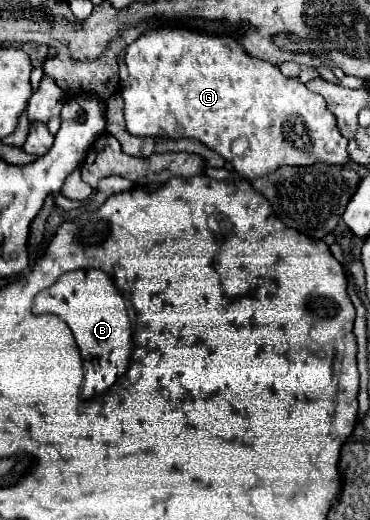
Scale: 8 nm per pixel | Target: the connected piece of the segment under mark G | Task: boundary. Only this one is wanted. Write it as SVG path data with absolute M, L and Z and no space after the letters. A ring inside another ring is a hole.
M162 27L162 29L154 29L142 37L138 37L132 45L126 47L124 53L118 55L118 63L120 63L120 85L122 85L122 99L124 99L124 117L126 117L126 129L132 133L132 135L140 135L140 137L172 137L172 139L180 139L180 137L194 137L198 141L202 141L204 145L208 145L212 151L216 151L218 155L222 155L226 161L230 161L234 165L234 169L246 177L246 179L256 179L256 177L262 177L262 175L268 175L268 173L274 173L278 167L284 167L284 165L312 165L312 163L328 163L328 165L346 165L350 163L350 157L348 157L348 141L340 135L338 127L336 127L336 119L334 115L328 111L326 107L326 101L324 97L312 93L306 89L306 85L302 85L298 79L290 79L290 77L284 77L280 73L278 67L266 63L266 61L260 61L260 59L254 59L250 55L246 55L246 51L236 43L236 39L232 37L208 37L208 35L200 35L200 33L194 33L194 31L186 31L182 27ZM238 137L248 137L250 141L250 147L244 155L234 155L230 145L234 139Z

